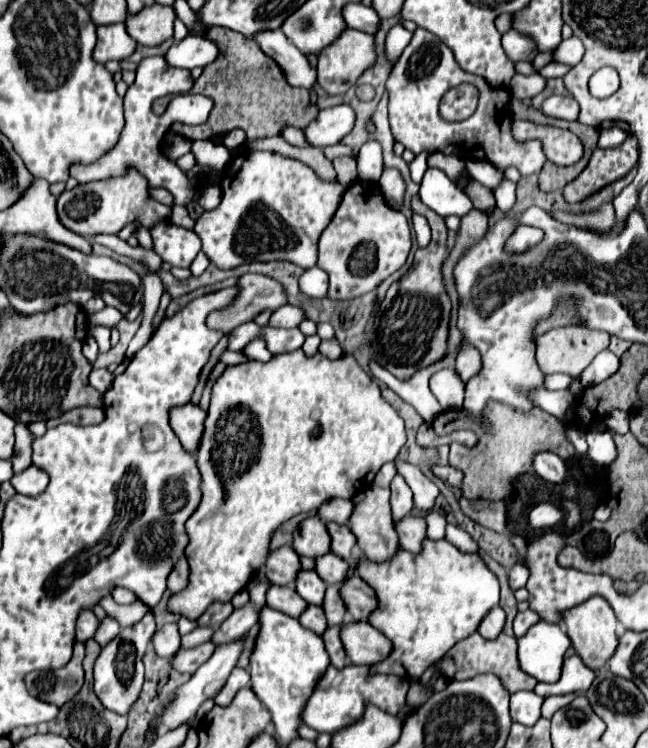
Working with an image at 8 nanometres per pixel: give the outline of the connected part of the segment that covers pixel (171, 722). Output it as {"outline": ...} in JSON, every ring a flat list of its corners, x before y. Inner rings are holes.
{"outline":[[244,637,234,639,234,641,230,641,230,643,222,643,222,645,216,647,214,655,192,675,192,679,190,679,188,683,184,683,182,687,176,689,176,697,174,697,174,701,164,709,164,715,162,715,162,721,160,721,160,723,164,725,164,729,176,729,176,727,180,727,182,723,186,723,188,719,192,719,192,717,196,715,198,707,200,707,206,699,216,697,216,693,224,687,224,683,226,683,230,671,236,667,242,649,244,649]]}

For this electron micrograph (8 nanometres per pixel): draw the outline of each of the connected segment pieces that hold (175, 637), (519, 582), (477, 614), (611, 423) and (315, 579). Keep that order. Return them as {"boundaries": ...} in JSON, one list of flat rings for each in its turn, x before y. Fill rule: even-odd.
{"boundaries":[[[168,623,160,631,156,631,152,645,160,657,172,657,180,649,178,623]],[[516,563,516,565,510,567,510,571,508,571,508,583,510,583,512,591,516,591,516,589,520,589,520,587,526,585,528,573,530,573,528,567,522,565,522,563]],[[426,539,424,553,412,555,402,549,400,555,388,563,364,559,358,573,378,595,378,609,368,623,394,645,392,655,372,667,376,673,392,673,398,677,406,673,408,677,420,679,454,643,472,635,488,611,500,603,498,577,488,569,482,557,478,553,464,553,446,539]],[[612,411,610,417,606,419,608,429,616,431,616,433,626,433,628,431,628,415,624,415,624,411]],[[300,571,298,579,296,579,296,591,310,605,318,605,320,607,324,603,326,583,320,579,320,575,316,571]]]}

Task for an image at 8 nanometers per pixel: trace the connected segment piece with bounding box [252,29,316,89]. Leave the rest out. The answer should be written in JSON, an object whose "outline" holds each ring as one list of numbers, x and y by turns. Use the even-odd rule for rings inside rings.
{"outline":[[280,29,258,31,252,35,252,39,268,57,272,57,282,67,288,83,306,89,316,83,316,71,308,65,308,59,300,55,300,51,292,43,288,43,286,35]]}

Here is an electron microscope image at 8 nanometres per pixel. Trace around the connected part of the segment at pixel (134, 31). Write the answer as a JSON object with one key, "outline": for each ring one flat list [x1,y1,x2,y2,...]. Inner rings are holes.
{"outline":[[154,3,152,7,140,11,140,15,130,15,126,19,126,29,138,44,156,47,172,37,174,21,176,21,176,11,172,7]]}

